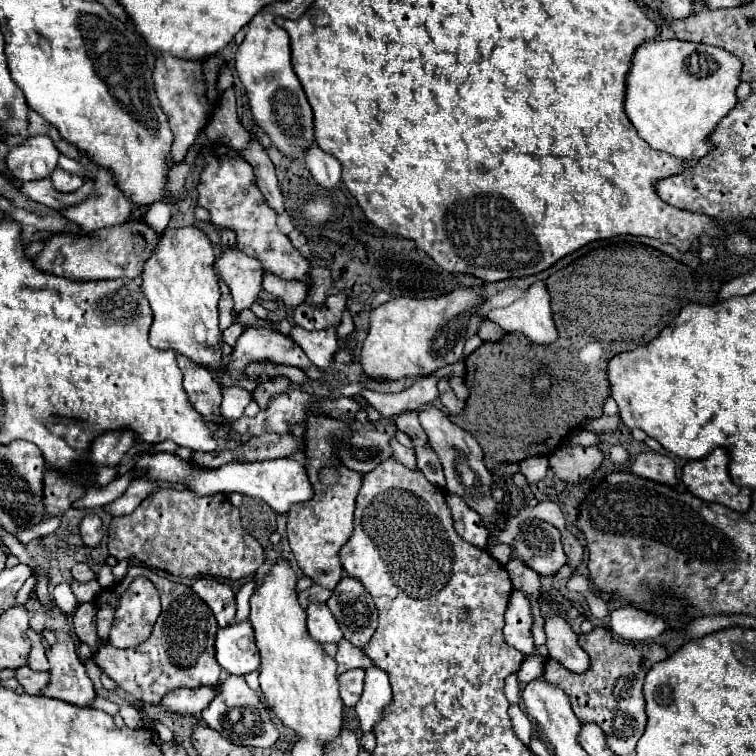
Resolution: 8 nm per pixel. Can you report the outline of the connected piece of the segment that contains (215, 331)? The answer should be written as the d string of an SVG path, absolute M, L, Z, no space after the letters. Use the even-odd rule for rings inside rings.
M184 226L176 230L166 228L158 238L156 248L150 252L148 260L144 262L140 278L142 278L142 292L148 298L154 314L154 322L150 328L150 344L154 348L172 348L178 354L184 354L190 360L196 360L196 364L202 364L206 368L224 368L218 346L222 340L222 332L218 328L220 288L218 288L218 278L212 270L214 260L216 260L214 248L202 230L198 230L196 226Z

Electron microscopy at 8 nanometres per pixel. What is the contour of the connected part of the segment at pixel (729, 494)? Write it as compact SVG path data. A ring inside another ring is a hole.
M716 448L710 456L688 462L682 470L682 482L688 492L706 502L718 502L736 512L748 512L752 492L732 482L728 476L728 464L730 454L726 448Z

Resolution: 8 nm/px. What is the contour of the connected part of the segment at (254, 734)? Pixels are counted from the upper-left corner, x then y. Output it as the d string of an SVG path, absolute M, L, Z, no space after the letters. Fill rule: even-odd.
M230 674L220 684L220 692L214 696L214 700L208 704L208 708L202 712L202 720L206 726L218 730L224 738L228 738L234 744L266 748L278 740L278 730L272 724L270 712L266 712L266 706L260 702L258 694L254 690L250 690L244 676Z

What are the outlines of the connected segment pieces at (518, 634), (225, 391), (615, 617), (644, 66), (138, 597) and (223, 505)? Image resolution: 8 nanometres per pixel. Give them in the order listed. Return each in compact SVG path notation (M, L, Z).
M514 590L508 602L506 610L506 626L504 626L504 640L526 654L524 648L528 648L530 642L530 628L532 628L532 612L530 612L530 602L524 596L524 592Z
M226 386L222 388L221 413L228 420L238 420L244 414L244 408L250 402L248 390L242 386Z
M622 606L610 614L610 628L626 642L642 642L660 636L666 630L666 622L656 614L634 606Z
M650 40L650 42L644 42L644 44L640 44L640 46L636 48L634 58L632 58L630 72L628 72L628 76L626 76L626 100L624 100L624 104L626 104L626 116L630 118L630 122L634 124L634 128L638 130L638 136L642 136L654 150L668 152L668 154L672 154L672 156L676 156L676 158L680 158L680 160L686 160L686 162L698 162L698 160L700 160L702 156L706 156L706 154L710 152L710 148L712 148L712 144L706 142L708 134L716 128L718 120L724 118L724 116L736 106L736 94L734 94L734 92L736 92L736 86L740 84L740 78L738 78L740 68L742 68L742 62L740 62L736 56L732 56L730 52L726 52L726 50L718 48L718 46L694 44L694 42L684 42L684 40L682 40L682 42L680 42L680 40Z
M138 576L120 598L108 642L114 648L132 648L142 644L150 636L158 616L160 616L158 590L148 578Z
M158 488L148 496L148 500L142 500L142 504L128 516L118 516L110 524L110 540L108 550L114 558L136 558L138 562L144 562L146 566L166 570L170 574L178 576L196 576L196 574L208 574L218 578L252 578L256 570L266 560L266 548L250 536L242 524L240 524L240 512L228 502L228 496L196 496L190 490L174 490L174 488Z

